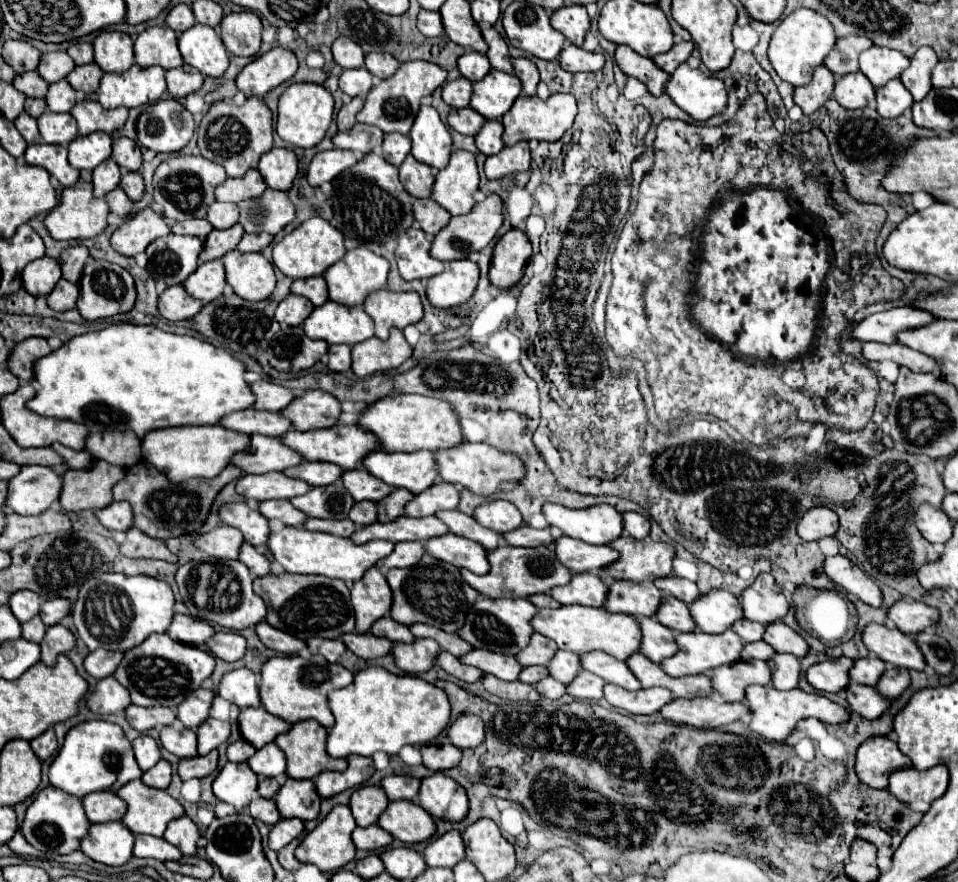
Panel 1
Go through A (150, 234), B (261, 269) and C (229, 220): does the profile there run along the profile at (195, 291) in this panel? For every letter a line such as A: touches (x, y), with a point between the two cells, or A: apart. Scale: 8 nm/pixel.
A: apart
B: touches (224, 271)
C: apart

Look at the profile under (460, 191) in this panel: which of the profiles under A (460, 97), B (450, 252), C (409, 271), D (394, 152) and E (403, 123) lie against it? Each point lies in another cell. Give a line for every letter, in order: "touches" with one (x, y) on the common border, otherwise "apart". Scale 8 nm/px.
A: apart
B: touches (464, 214)
C: apart
D: apart
E: apart

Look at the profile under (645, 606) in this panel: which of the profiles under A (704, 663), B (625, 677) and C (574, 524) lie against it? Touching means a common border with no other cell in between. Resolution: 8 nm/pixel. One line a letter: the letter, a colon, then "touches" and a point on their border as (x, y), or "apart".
A: apart
B: apart
C: apart

